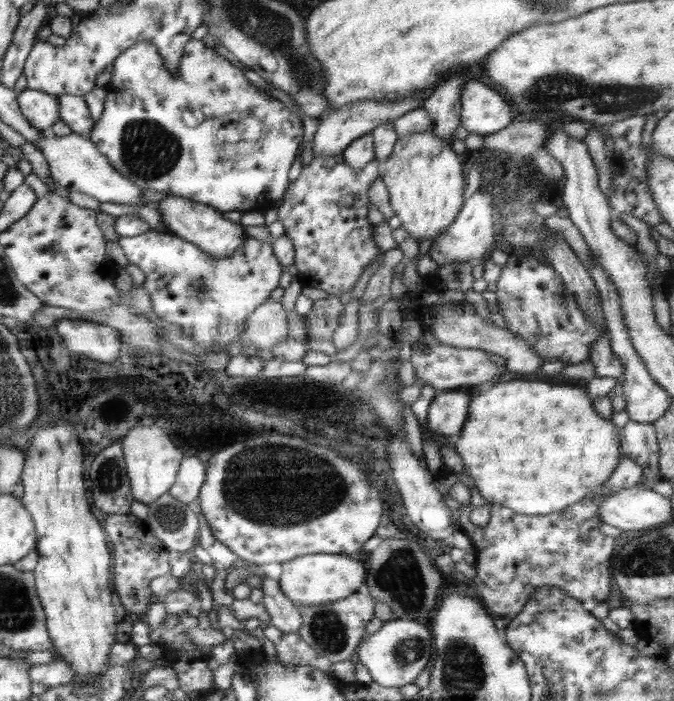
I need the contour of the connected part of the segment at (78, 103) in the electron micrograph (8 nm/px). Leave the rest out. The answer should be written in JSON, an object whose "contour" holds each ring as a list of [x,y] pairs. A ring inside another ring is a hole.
{"contour":[[[58,95],[58,105],[60,105],[60,120],[64,121],[72,129],[72,133],[88,138],[95,122],[90,116],[84,97]]]}

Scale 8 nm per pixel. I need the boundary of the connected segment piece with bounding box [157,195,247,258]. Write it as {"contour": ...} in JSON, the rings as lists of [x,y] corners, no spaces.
{"contour":[[[175,195],[158,202],[157,208],[167,231],[173,232],[179,238],[194,244],[209,256],[230,257],[247,240],[247,234],[240,222],[236,223],[224,218],[222,212],[211,206],[200,204],[199,201]]]}

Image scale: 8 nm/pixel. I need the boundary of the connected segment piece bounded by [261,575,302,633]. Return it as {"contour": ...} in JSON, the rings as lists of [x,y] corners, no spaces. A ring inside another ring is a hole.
{"contour":[[[262,575],[261,589],[264,593],[262,604],[269,614],[270,623],[284,633],[298,632],[302,624],[300,608],[282,593],[279,582]]]}

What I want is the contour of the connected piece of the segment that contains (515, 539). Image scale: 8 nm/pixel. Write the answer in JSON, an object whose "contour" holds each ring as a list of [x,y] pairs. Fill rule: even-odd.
{"contour":[[[623,453],[620,455],[620,463],[616,465],[614,473],[608,477],[608,481],[603,484],[593,497],[586,497],[576,502],[576,504],[568,506],[568,508],[552,511],[547,515],[525,515],[514,512],[511,508],[500,506],[500,504],[490,504],[491,518],[490,522],[484,528],[474,526],[466,515],[474,508],[486,504],[486,500],[476,492],[477,488],[474,486],[472,478],[470,476],[456,476],[459,473],[451,469],[446,470],[446,472],[448,472],[448,476],[440,478],[440,482],[437,480],[436,487],[440,491],[440,494],[444,496],[446,506],[450,509],[451,514],[456,510],[464,514],[460,517],[460,525],[471,538],[473,551],[475,552],[476,574],[472,579],[476,585],[478,596],[482,599],[484,606],[486,606],[492,616],[511,617],[518,614],[526,606],[528,600],[532,600],[532,594],[536,592],[536,588],[544,586],[560,588],[560,590],[568,592],[568,596],[580,600],[586,606],[601,603],[604,598],[608,597],[611,587],[611,572],[608,572],[608,568],[610,568],[610,563],[612,562],[610,558],[616,552],[614,552],[614,538],[612,536],[604,536],[599,529],[602,522],[597,516],[598,507],[600,507],[602,499],[606,497],[606,493],[616,493],[620,489],[630,488],[638,483],[638,480],[643,475],[640,464],[636,464],[636,462]],[[456,482],[464,484],[464,486],[468,487],[468,490],[474,490],[474,492],[470,491],[470,501],[468,503],[462,504],[448,494],[452,485],[456,484]]]}

